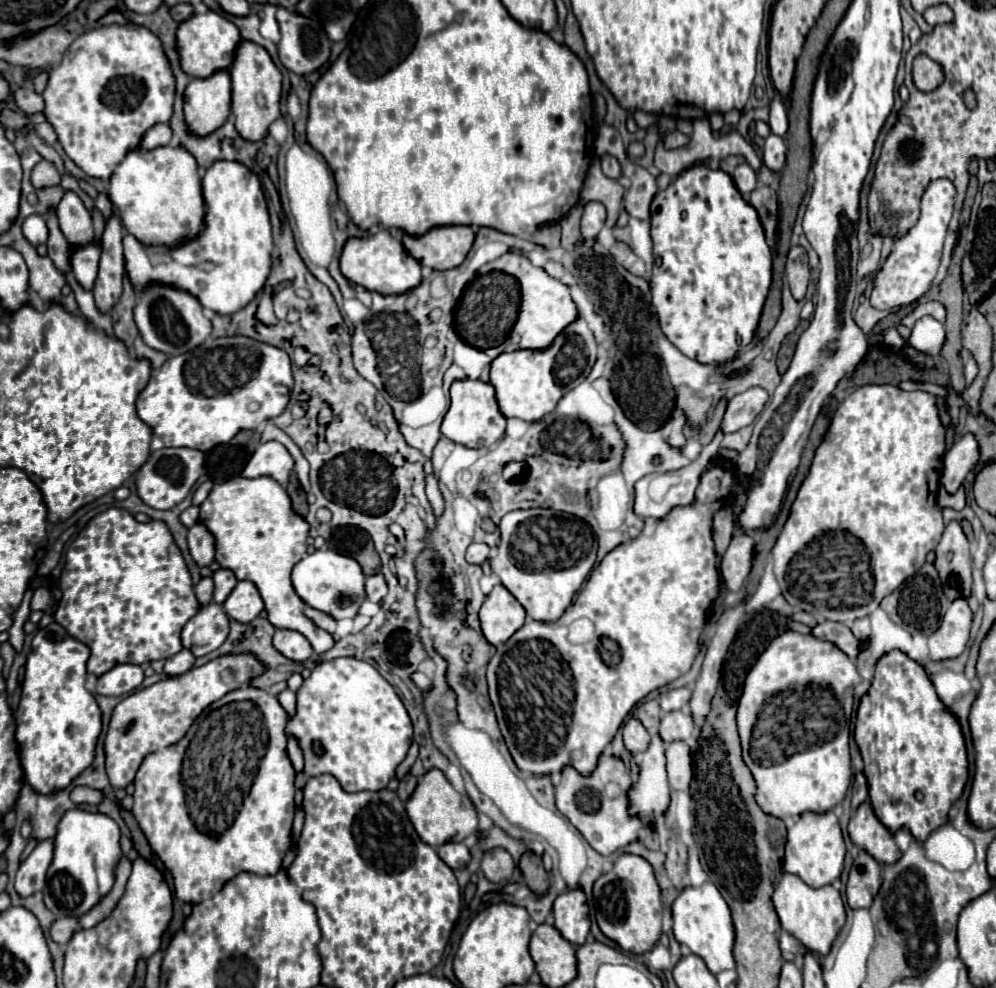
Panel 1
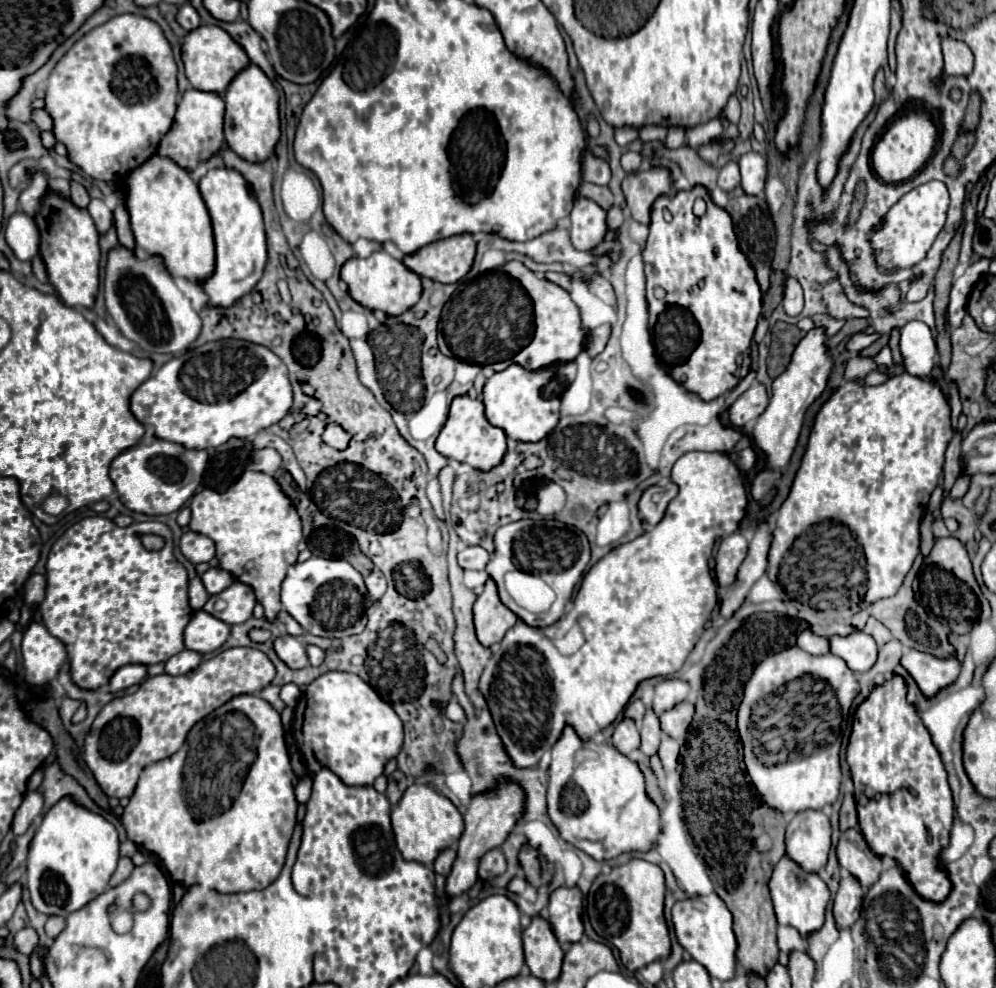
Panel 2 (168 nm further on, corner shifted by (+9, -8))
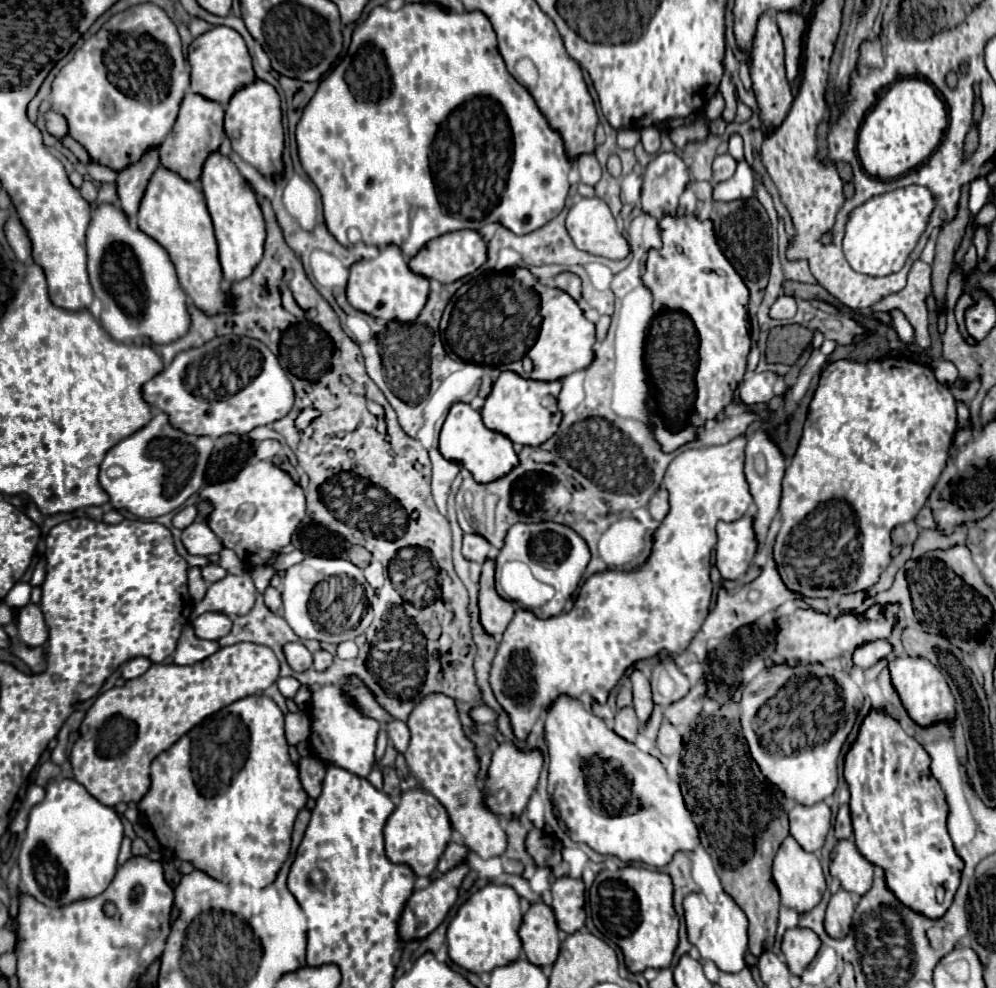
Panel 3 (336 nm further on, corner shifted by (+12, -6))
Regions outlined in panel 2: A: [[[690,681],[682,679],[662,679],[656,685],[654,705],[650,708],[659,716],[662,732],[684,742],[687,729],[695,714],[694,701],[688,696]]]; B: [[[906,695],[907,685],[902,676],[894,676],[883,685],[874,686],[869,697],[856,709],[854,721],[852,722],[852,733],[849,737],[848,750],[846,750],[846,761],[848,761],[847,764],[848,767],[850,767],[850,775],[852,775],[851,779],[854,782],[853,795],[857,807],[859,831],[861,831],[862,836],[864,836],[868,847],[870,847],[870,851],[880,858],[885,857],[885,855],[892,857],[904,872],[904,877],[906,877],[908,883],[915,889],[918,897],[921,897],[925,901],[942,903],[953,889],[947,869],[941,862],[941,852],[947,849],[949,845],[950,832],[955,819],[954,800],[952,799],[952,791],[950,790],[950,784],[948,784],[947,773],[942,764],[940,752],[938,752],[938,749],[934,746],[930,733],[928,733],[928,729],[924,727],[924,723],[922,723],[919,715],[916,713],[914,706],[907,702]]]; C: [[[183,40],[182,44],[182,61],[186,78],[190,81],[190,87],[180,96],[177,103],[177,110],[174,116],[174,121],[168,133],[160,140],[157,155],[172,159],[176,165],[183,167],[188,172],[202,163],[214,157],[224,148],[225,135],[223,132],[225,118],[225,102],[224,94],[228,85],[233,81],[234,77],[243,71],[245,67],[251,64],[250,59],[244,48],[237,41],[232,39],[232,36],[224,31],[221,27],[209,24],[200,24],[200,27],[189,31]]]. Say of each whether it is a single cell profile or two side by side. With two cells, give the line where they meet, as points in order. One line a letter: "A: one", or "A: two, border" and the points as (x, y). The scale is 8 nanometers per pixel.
A: two, border (689, 699), (682, 700), (659, 716)
B: one
C: two, border (190, 87), (217, 92), (222, 96)

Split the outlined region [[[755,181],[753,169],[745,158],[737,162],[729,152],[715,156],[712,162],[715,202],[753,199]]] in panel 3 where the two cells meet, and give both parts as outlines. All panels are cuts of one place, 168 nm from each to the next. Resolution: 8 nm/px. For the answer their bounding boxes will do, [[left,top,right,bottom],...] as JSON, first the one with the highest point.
[[712,152,737,184],[712,158,755,202]]

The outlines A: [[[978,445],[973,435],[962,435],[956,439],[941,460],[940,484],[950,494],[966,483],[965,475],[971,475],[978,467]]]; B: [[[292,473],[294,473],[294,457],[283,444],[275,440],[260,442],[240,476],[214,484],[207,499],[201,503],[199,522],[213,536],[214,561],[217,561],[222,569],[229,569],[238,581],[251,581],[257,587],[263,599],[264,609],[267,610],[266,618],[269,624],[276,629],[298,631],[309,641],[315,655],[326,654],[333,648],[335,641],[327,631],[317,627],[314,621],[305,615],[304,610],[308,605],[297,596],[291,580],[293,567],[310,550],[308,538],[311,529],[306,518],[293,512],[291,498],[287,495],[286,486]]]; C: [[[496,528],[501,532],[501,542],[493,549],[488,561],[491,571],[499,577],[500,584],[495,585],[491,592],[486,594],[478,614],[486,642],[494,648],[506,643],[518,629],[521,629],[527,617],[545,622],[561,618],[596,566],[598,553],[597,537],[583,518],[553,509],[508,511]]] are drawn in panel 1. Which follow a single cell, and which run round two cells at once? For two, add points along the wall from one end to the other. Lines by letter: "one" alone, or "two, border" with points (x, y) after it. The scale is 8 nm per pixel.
A: one
B: two, border (239, 476), (246, 478), (269, 476), (285, 488)
C: two, border (500, 584), (520, 604), (527, 616)

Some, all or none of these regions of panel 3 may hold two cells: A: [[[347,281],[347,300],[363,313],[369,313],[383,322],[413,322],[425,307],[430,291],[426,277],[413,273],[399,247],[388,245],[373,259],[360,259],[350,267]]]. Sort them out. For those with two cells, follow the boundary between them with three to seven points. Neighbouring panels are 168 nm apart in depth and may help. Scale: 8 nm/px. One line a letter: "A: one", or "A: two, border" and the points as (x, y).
A: one

